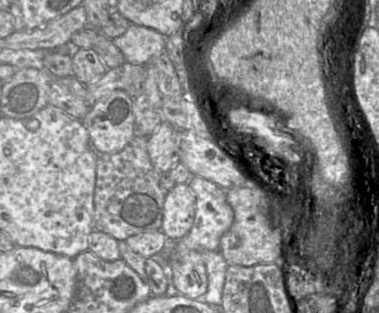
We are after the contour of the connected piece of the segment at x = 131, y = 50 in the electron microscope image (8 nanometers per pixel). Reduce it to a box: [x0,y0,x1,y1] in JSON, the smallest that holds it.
[112,24,166,65]

